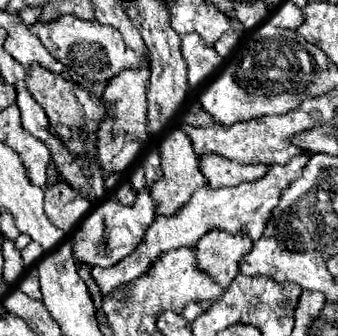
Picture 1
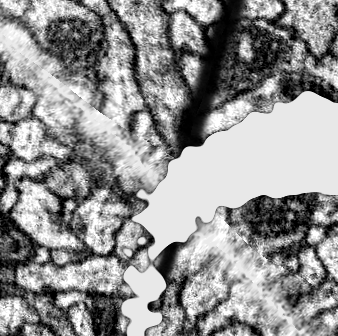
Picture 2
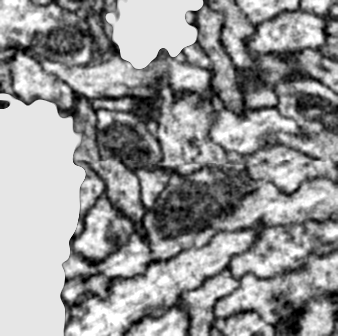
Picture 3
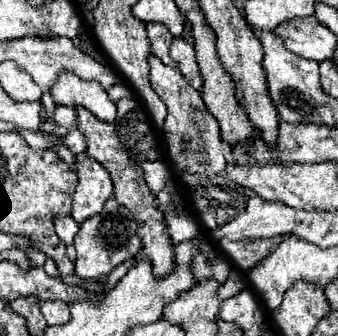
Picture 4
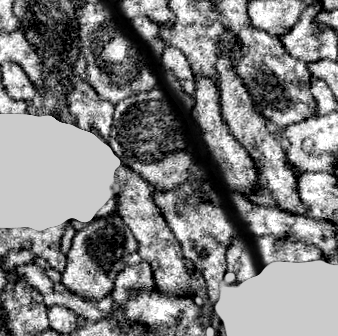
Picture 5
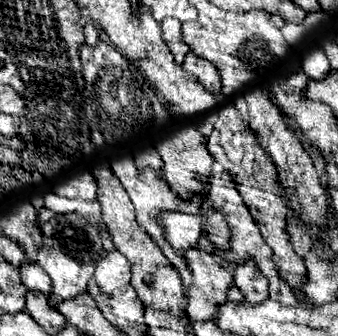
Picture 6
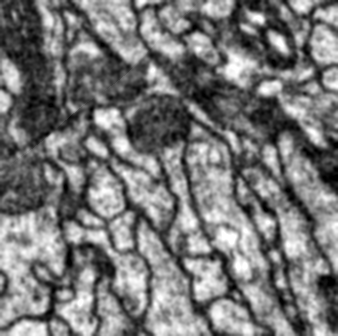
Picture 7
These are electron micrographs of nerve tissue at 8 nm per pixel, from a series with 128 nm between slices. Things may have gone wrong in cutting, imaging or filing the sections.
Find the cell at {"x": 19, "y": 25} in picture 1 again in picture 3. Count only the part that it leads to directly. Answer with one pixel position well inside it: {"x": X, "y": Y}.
{"x": 29, "y": 80}

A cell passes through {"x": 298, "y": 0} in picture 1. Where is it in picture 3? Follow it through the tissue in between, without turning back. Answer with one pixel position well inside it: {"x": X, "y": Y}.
{"x": 316, "y": 0}

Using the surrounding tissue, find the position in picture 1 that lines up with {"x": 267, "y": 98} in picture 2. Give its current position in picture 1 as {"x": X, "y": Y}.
{"x": 295, "y": 111}

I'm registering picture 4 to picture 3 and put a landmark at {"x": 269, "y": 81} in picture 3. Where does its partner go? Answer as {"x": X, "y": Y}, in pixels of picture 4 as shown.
{"x": 271, "y": 87}

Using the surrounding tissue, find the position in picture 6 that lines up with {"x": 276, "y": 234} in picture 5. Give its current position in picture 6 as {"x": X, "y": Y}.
{"x": 285, "y": 207}

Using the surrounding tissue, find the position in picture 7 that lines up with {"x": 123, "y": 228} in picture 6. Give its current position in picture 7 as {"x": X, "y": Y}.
{"x": 142, "y": 235}

